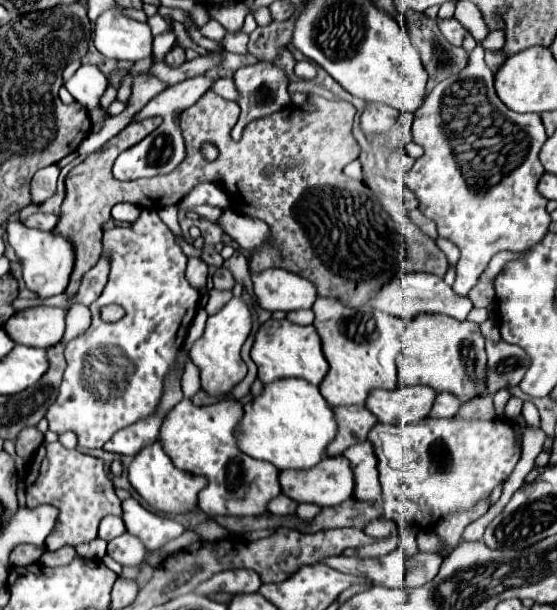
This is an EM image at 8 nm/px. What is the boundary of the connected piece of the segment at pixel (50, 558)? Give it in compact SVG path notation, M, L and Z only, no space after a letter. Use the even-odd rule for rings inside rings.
M62 547L60 551L46 551L46 553L40 557L40 563L42 563L44 567L66 567L66 565L70 565L76 557L78 557L76 549Z

